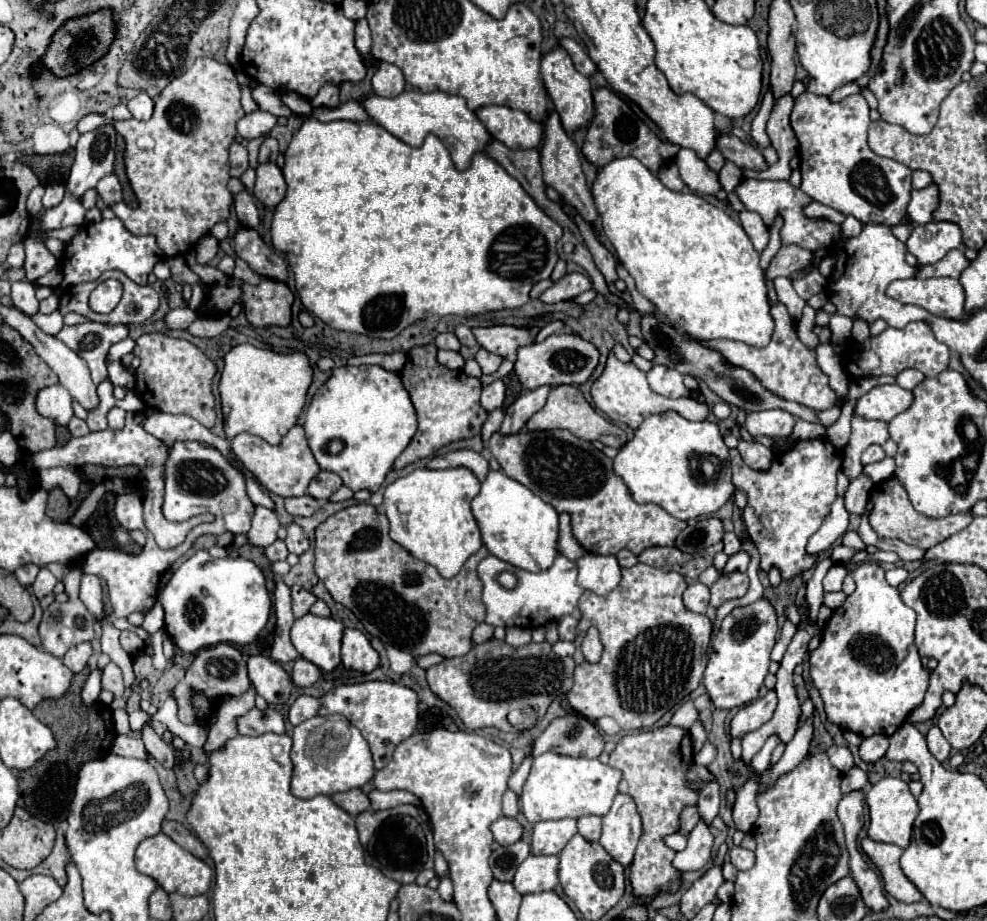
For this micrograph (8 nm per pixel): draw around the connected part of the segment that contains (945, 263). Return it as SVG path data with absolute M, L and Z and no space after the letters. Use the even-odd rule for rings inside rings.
M957 248L951 250L945 258L941 258L939 262L931 264L931 266L919 266L917 270L917 278L933 278L933 276L951 276L951 278L959 278L961 272L969 266L969 260L965 258L965 254Z

